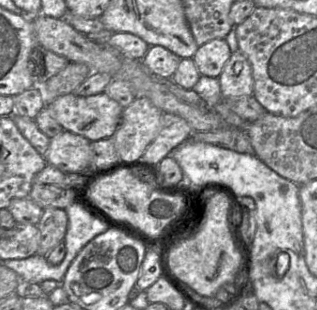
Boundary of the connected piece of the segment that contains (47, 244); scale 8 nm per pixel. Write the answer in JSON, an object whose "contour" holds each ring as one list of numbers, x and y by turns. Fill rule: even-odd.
{"contour":[[56,207,44,208,37,227,39,229,37,254,47,256,55,246,64,241,68,227,66,210]]}

